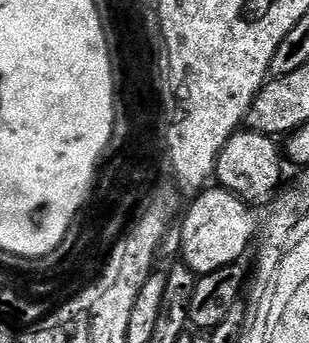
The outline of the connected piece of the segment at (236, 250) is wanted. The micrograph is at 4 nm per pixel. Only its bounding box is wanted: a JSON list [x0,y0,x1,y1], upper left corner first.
[180,189,256,276]

